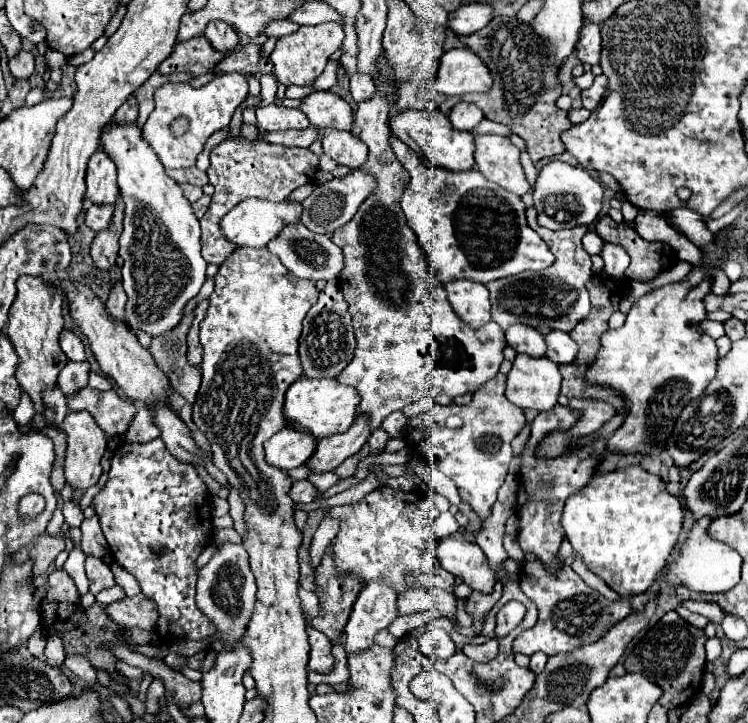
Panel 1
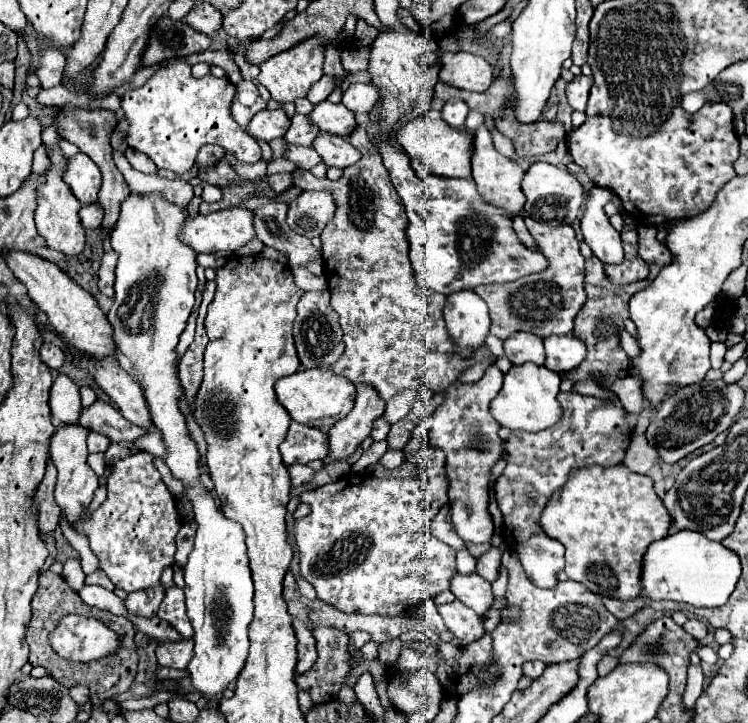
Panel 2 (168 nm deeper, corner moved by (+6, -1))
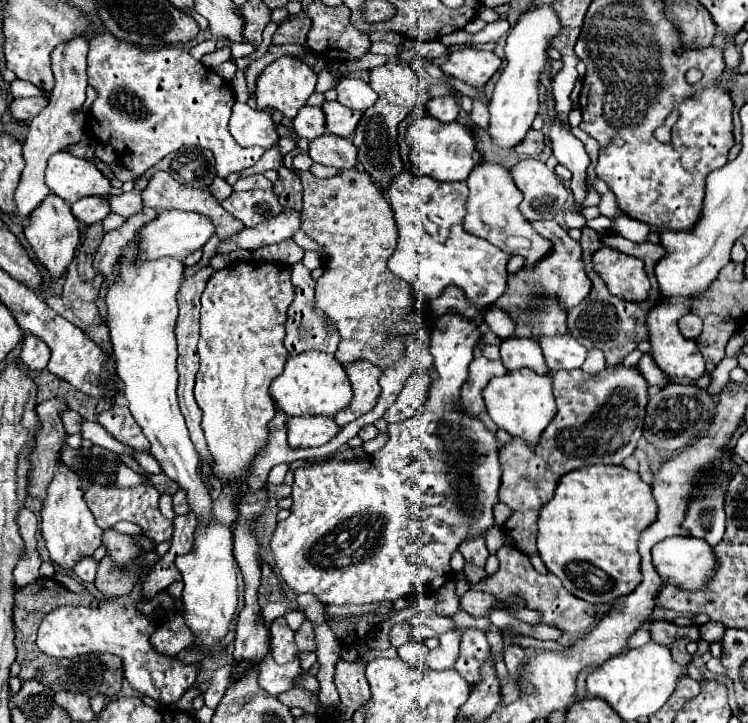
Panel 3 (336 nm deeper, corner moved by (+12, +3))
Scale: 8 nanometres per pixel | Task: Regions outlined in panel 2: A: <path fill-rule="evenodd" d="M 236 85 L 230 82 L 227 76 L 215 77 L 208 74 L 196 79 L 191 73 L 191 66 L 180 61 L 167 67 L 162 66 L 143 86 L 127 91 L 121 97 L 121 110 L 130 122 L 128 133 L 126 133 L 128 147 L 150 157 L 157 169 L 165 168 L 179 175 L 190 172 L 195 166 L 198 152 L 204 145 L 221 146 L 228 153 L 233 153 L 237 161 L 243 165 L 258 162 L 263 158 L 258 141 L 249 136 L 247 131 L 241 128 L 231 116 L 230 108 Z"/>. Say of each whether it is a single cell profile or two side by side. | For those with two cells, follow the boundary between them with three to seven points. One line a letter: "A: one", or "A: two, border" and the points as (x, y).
A: one

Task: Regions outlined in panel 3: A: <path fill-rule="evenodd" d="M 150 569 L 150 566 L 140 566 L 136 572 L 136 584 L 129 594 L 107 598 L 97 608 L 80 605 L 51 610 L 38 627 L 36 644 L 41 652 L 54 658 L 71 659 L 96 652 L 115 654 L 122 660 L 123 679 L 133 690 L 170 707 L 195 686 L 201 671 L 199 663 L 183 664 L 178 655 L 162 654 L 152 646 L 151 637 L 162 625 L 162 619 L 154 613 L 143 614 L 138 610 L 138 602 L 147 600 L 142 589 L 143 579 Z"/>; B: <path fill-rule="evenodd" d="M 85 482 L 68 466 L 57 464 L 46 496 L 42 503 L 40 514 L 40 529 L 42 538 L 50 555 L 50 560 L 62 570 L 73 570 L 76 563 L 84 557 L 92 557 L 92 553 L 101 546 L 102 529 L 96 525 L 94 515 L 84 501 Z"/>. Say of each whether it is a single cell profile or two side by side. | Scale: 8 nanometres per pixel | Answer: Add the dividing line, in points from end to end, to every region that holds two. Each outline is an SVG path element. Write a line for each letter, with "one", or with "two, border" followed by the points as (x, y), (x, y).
A: one
B: one

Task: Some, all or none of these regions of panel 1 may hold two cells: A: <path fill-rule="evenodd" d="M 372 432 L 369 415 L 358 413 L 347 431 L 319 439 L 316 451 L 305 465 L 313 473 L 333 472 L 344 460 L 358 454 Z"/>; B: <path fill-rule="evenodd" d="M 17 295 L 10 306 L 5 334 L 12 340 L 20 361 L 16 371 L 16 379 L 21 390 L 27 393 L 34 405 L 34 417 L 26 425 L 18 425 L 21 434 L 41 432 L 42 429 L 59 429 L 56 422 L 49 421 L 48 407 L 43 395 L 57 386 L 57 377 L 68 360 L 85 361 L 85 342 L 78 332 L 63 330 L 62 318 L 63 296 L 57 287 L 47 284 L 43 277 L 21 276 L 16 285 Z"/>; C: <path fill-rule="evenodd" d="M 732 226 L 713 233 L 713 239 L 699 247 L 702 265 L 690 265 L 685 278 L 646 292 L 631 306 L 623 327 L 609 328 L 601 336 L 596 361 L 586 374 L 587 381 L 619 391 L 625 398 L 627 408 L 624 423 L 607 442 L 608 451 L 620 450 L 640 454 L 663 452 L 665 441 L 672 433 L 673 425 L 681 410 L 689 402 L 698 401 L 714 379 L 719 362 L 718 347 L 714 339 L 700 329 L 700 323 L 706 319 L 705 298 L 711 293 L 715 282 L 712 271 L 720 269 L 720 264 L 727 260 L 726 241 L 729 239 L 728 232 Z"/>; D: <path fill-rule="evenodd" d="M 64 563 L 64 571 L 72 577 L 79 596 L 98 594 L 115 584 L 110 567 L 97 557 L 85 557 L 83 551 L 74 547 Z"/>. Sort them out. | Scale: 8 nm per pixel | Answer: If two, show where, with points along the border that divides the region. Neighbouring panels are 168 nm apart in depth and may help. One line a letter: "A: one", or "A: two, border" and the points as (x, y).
A: one
B: two, border (63, 330), (58, 335), (57, 343), (60, 350), (69, 359)
C: one
D: two, border (87, 557), (84, 560), (84, 571), (88, 581), (89, 592)

